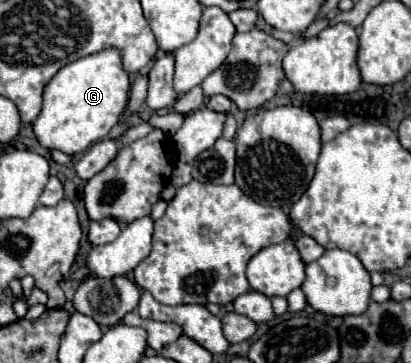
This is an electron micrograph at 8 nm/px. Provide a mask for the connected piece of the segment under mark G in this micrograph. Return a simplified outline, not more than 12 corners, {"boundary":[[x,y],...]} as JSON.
{"boundary":[[117,49],[59,69],[33,133],[83,153],[109,135],[131,79]]}

